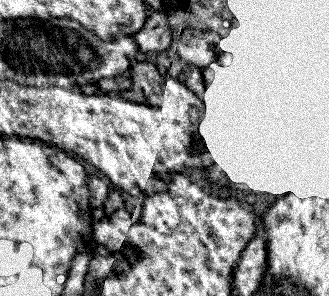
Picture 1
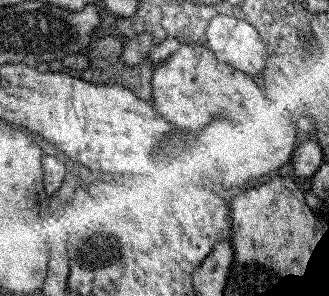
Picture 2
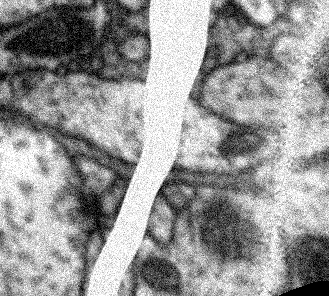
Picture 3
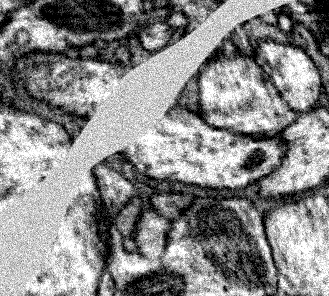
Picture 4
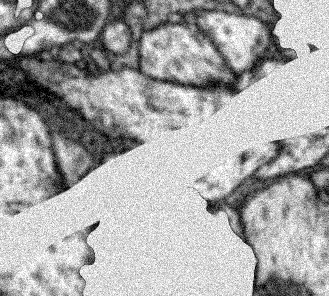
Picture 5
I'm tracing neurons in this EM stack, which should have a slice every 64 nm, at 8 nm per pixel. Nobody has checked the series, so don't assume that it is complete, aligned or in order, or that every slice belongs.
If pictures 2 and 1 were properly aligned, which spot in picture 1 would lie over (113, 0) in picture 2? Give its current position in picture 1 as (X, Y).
(152, 28)

